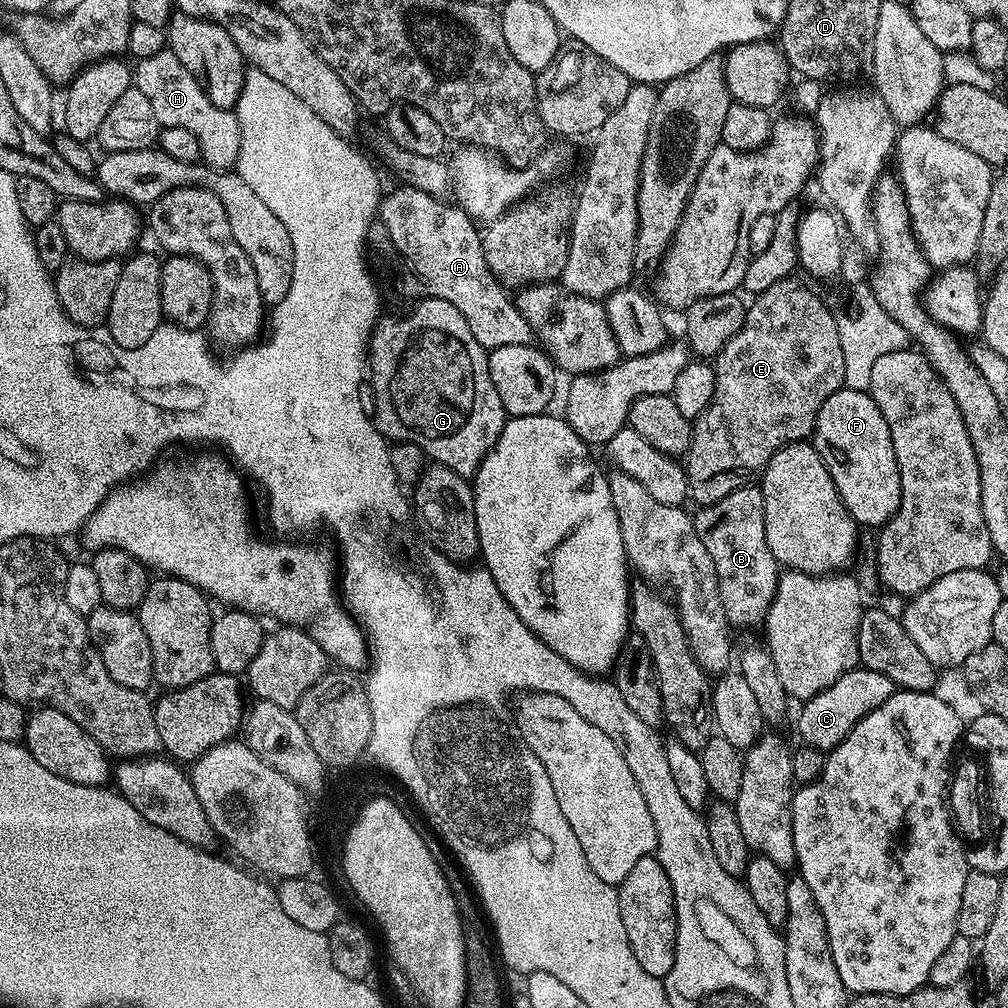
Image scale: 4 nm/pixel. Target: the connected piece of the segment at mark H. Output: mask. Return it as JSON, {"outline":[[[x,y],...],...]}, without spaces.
{"outline":[[[165,50],[158,54],[150,54],[150,58],[139,61],[134,68],[134,86],[142,90],[142,94],[146,94],[150,107],[154,110],[154,118],[158,118],[161,126],[183,126],[186,130],[190,130],[190,134],[194,134],[194,138],[198,138],[200,160],[208,167],[228,170],[235,165],[240,145],[240,127],[235,111],[214,106],[214,102],[210,102],[210,98],[204,93],[203,84],[194,78],[194,74],[190,74],[190,70],[186,70],[186,66],[182,66],[182,62],[178,62],[178,58],[172,51]]]}

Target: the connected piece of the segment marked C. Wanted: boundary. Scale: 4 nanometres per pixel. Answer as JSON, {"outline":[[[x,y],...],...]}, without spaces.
{"outline":[[[863,666],[851,668],[842,678],[838,678],[826,690],[814,694],[809,700],[799,705],[800,713],[796,716],[796,732],[799,739],[805,744],[820,749],[827,754],[846,738],[846,734],[862,719],[870,710],[882,706],[886,698],[897,691],[893,680],[886,678],[886,674],[878,674],[878,670],[870,670]]]}

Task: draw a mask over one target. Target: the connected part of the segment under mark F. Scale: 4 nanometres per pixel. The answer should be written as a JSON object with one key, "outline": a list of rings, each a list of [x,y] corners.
{"outline":[[[839,388],[826,402],[822,402],[822,410],[818,410],[814,443],[822,462],[826,462],[826,470],[830,470],[830,478],[834,478],[834,486],[840,495],[840,501],[846,506],[848,513],[857,525],[873,530],[879,529],[900,508],[902,502],[902,478],[898,474],[898,458],[894,456],[894,442],[890,438],[890,426],[886,426],[886,418],[882,418],[882,410],[867,392]]]}

